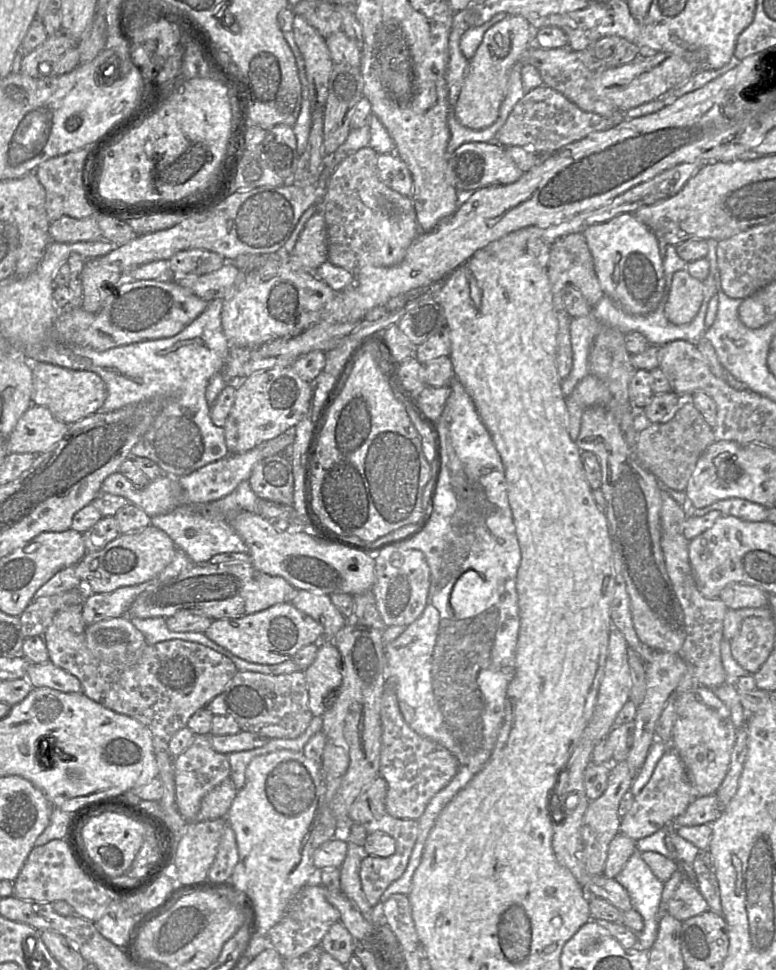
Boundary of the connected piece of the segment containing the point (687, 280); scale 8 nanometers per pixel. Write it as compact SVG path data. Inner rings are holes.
M687 270L674 273L672 285L665 294L664 312L669 322L680 326L690 323L697 315L703 299L704 284Z

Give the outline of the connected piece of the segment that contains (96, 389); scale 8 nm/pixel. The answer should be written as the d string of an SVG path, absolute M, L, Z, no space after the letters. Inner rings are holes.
M35 362L32 364L32 374L33 404L46 407L56 419L68 425L95 414L107 397L104 381L92 371L70 370L45 362Z

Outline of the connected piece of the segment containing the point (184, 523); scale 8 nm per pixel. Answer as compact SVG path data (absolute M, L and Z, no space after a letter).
M183 505L151 518L151 525L163 530L182 549L194 565L205 564L220 553L249 553L249 547L226 519L216 519L202 506Z

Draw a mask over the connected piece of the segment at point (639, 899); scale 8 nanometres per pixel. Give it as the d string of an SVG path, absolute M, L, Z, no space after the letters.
M638 850L634 851L614 879L627 891L632 909L643 919L644 927L637 934L637 947L649 951L658 933L660 921L658 910L664 884L643 861Z

